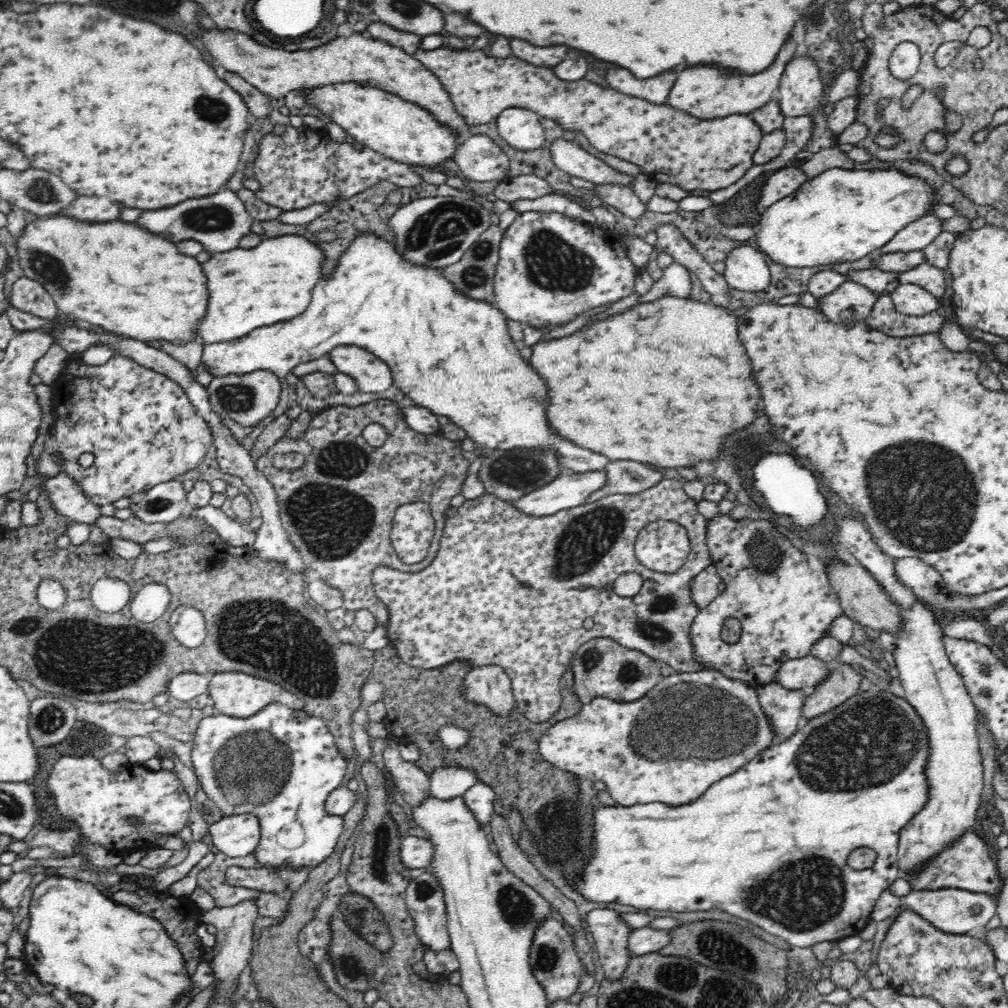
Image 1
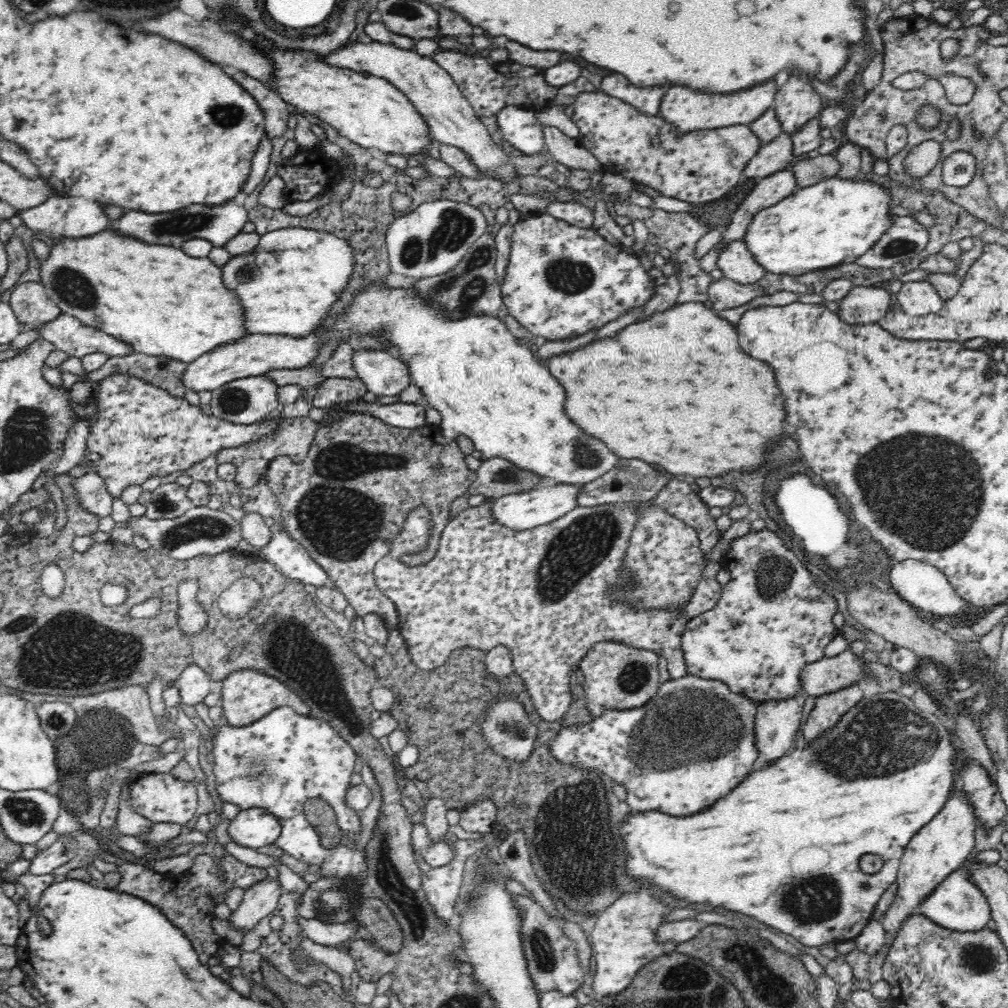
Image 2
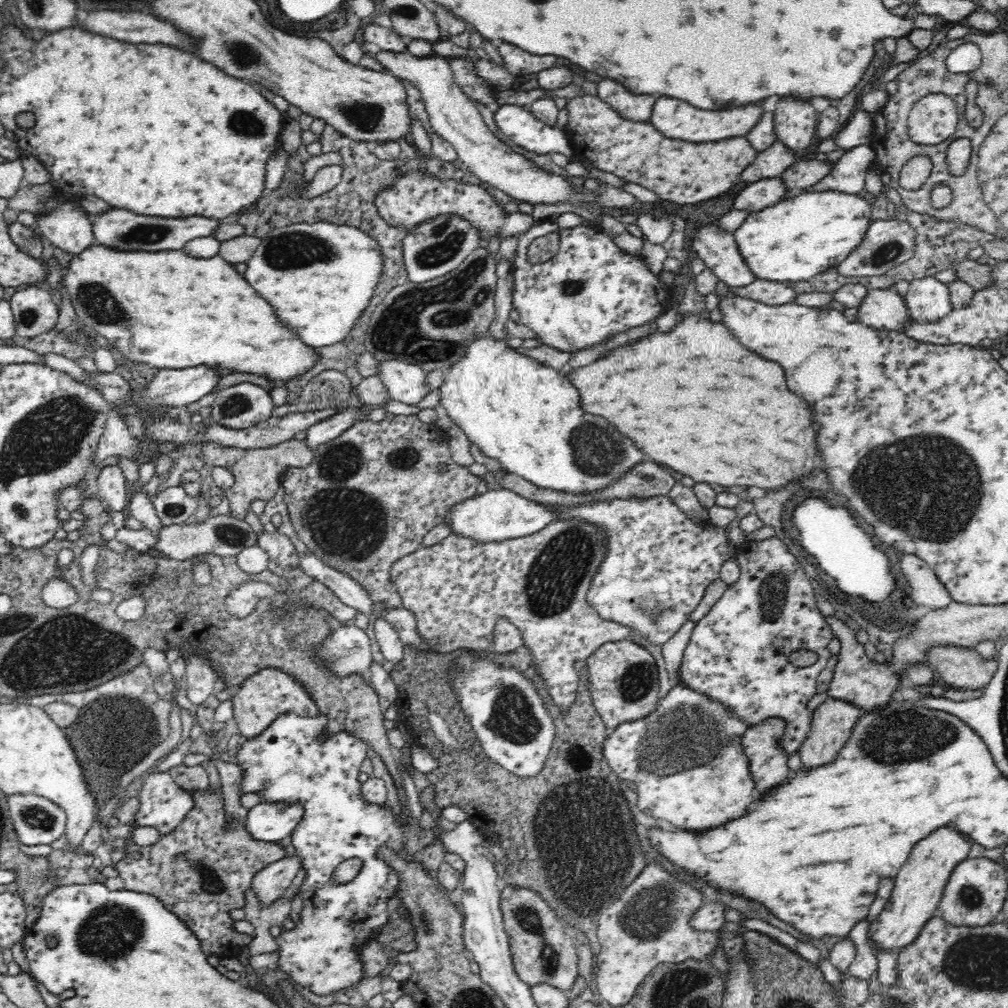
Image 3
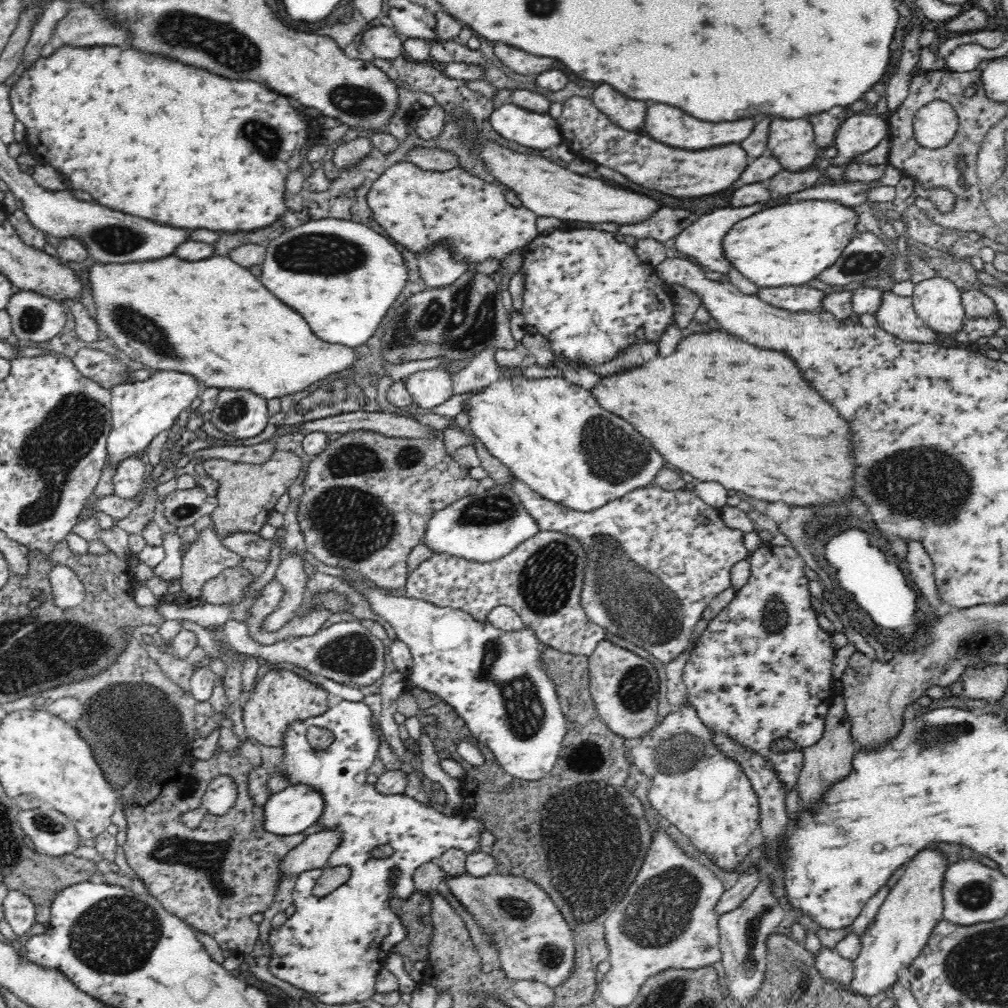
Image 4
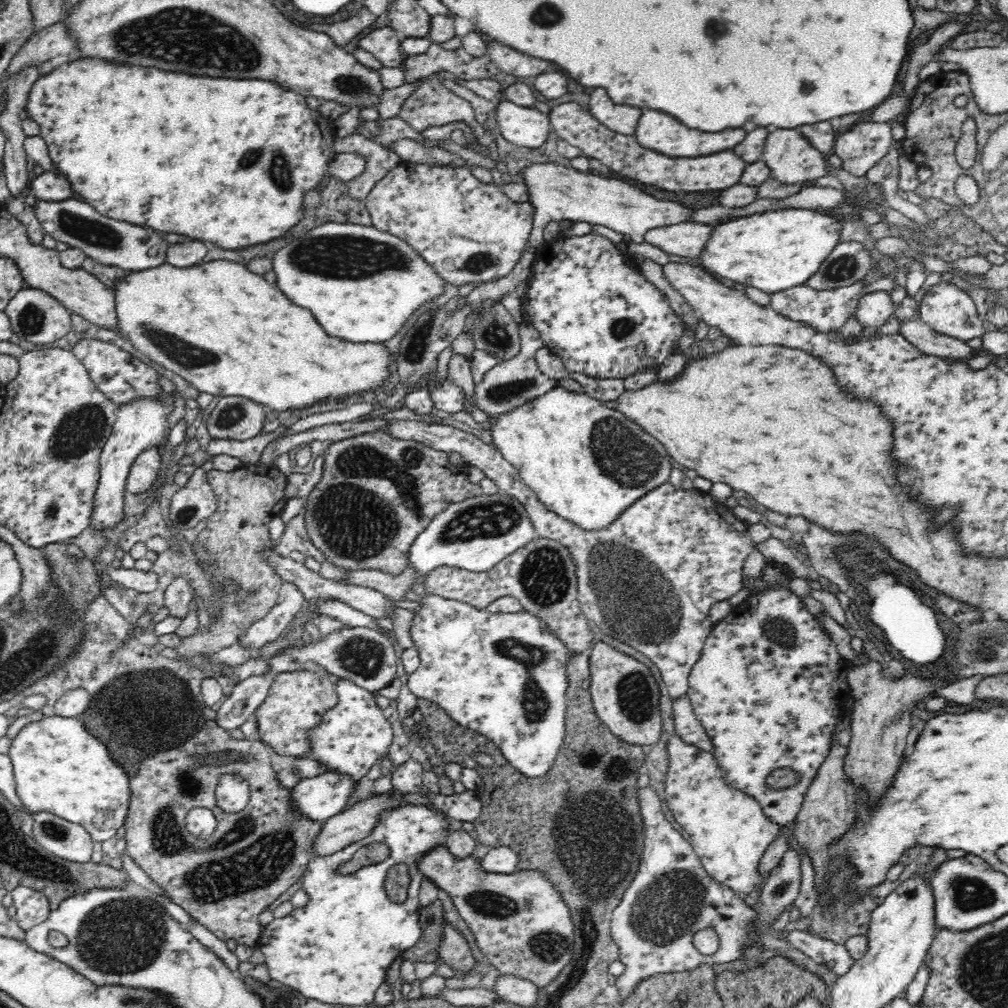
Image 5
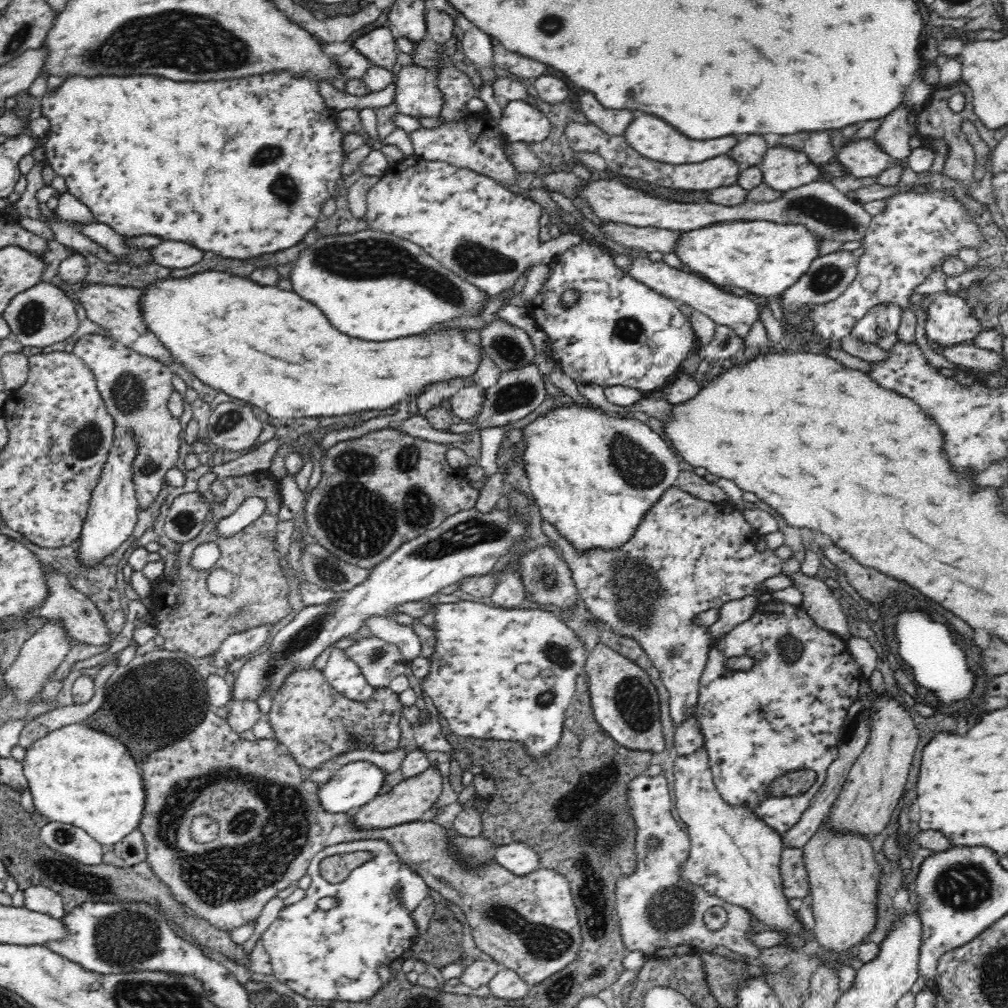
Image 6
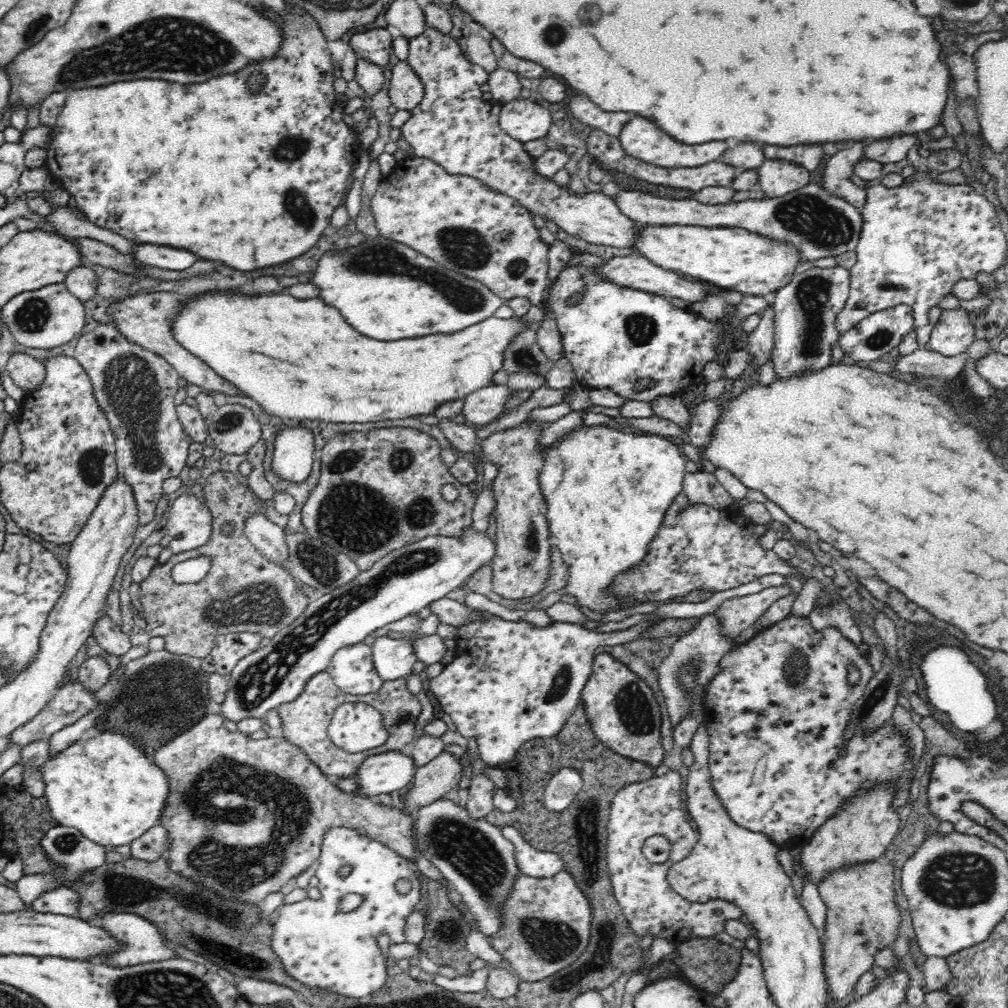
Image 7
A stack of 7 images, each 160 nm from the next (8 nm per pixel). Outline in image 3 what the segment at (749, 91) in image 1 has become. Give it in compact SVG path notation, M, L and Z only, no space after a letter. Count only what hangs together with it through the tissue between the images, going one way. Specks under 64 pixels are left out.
M658 98L654 102L649 123L666 138L686 142L718 142L726 138L746 136L762 116L763 108L764 106L758 106L758 108L732 108L730 112L694 112L690 104L682 104L680 100Z

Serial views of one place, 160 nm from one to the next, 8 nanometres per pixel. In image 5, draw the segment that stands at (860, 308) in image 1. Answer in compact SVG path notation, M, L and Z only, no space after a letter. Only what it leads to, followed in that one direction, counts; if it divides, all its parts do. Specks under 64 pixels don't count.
M907 294L900 304L900 308L895 308L893 317L899 321L898 333L901 336L906 337L914 346L917 346L920 351L928 356L937 356L942 360L953 360L953 361L968 361L974 356L978 356L979 353L983 351L974 349L969 346L968 343L960 339L955 339L954 337L944 336L939 332L936 332L932 327L928 326L925 322L920 319L920 311L918 307L918 302L914 299L913 295Z

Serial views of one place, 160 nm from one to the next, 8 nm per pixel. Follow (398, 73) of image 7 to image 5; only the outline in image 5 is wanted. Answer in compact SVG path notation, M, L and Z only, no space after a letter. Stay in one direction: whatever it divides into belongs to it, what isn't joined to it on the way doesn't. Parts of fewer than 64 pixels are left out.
M435 73L419 80L409 97L404 99L399 115L418 132L422 132L431 126L442 126L454 121L464 121L475 130L475 134L481 143L487 143L488 140L484 135L484 129L474 117L472 103L457 96L448 87L444 86L442 75L441 73Z

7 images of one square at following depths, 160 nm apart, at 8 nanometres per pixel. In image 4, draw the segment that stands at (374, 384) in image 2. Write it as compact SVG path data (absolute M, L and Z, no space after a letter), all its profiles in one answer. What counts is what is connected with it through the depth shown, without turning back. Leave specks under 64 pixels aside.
M440 368L409 375L404 386L414 397L416 409L421 411L438 408L454 396L452 375Z

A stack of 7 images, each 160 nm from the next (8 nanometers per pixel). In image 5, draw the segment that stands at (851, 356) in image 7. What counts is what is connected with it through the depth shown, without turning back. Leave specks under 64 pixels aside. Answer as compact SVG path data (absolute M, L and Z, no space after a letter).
M874 291L860 300L855 318L864 328L877 330L892 318L894 310L894 301L888 292Z

